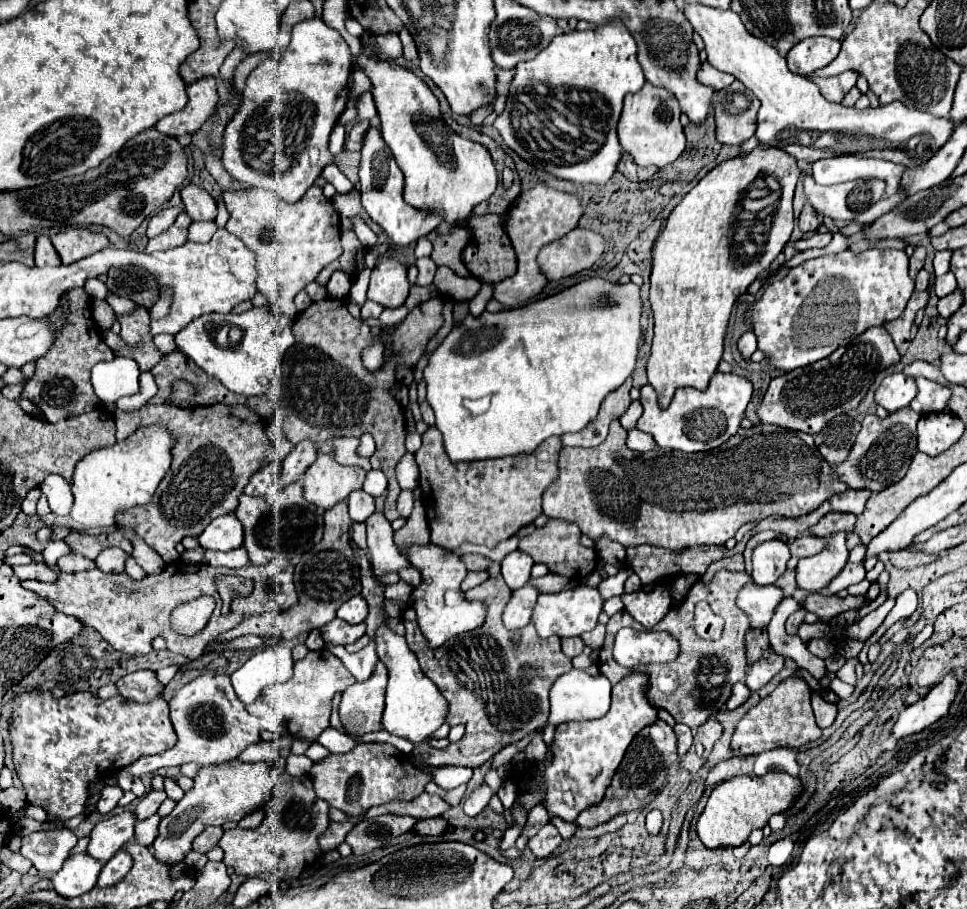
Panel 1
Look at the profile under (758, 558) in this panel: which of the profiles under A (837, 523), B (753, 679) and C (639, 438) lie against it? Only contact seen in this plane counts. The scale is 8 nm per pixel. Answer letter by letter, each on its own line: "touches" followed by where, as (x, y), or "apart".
A: apart
B: apart
C: apart

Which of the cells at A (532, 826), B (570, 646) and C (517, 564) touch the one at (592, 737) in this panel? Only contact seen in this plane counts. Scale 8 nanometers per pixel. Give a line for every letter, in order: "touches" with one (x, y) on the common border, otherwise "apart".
A: touches (544, 805)
B: apart
C: apart

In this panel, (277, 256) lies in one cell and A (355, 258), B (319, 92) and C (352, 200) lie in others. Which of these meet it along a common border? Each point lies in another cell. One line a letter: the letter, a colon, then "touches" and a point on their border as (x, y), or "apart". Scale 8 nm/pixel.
A: touches (336, 258)
B: touches (278, 194)
C: touches (335, 208)

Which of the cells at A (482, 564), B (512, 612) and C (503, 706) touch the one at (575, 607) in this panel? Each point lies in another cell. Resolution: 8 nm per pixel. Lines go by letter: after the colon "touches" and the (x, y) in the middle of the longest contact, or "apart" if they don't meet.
A: apart
B: touches (533, 607)
C: touches (540, 636)

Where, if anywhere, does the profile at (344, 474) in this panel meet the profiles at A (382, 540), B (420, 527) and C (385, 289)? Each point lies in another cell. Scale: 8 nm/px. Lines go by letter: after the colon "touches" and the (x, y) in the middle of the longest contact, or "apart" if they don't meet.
A: apart
B: apart
C: apart

